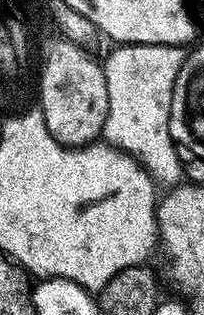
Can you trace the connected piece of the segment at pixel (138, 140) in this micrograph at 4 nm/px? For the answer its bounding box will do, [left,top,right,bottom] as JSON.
[102,44,187,186]

